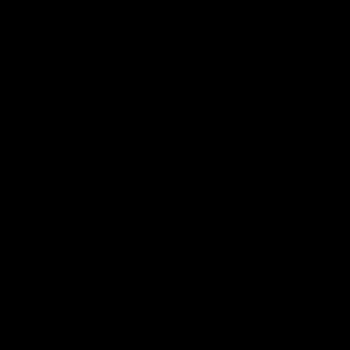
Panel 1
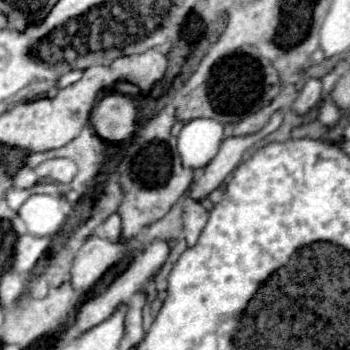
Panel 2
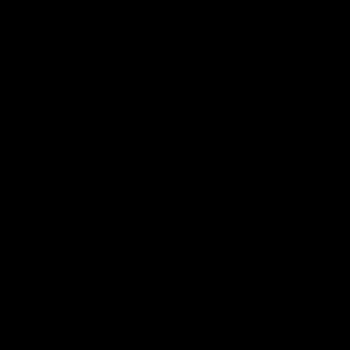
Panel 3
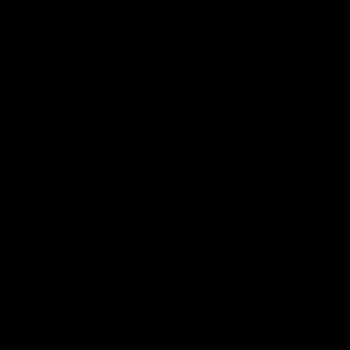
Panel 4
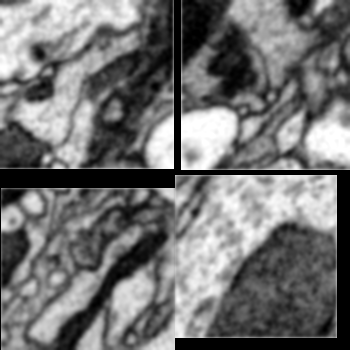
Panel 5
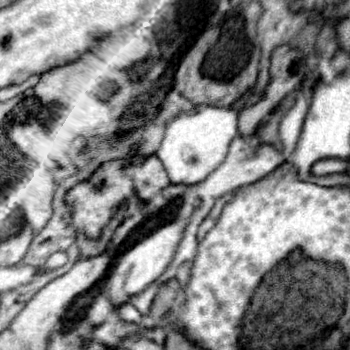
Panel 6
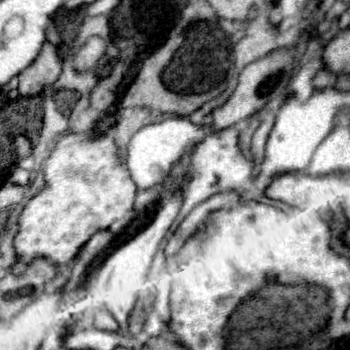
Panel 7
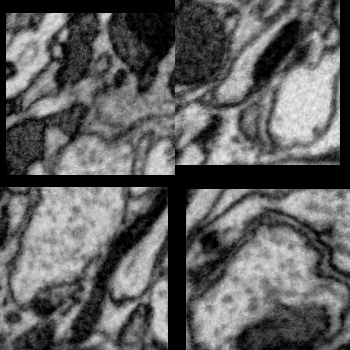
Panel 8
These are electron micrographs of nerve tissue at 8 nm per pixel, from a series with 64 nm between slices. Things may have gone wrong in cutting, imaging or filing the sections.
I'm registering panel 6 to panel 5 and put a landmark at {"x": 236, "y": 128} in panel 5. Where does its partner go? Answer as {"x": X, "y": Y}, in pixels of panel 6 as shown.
{"x": 232, "y": 130}

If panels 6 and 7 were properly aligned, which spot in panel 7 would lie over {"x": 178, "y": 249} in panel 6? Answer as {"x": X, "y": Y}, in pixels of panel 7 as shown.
{"x": 148, "y": 267}

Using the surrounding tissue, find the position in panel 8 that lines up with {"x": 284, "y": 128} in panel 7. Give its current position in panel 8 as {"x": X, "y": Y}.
{"x": 288, "y": 113}

